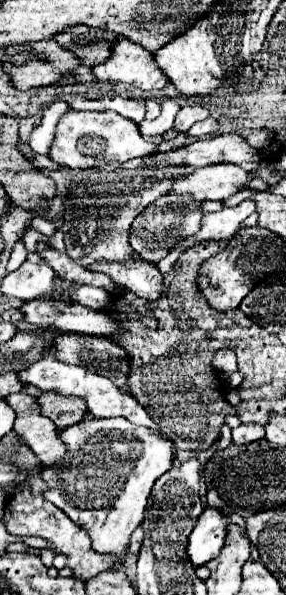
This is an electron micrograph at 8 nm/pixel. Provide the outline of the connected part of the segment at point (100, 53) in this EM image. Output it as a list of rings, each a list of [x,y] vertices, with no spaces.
[[[76,25],[64,33],[58,33],[54,39],[62,47],[76,53],[84,65],[98,65],[110,57],[112,45],[118,37],[108,29],[92,29],[86,25]]]

